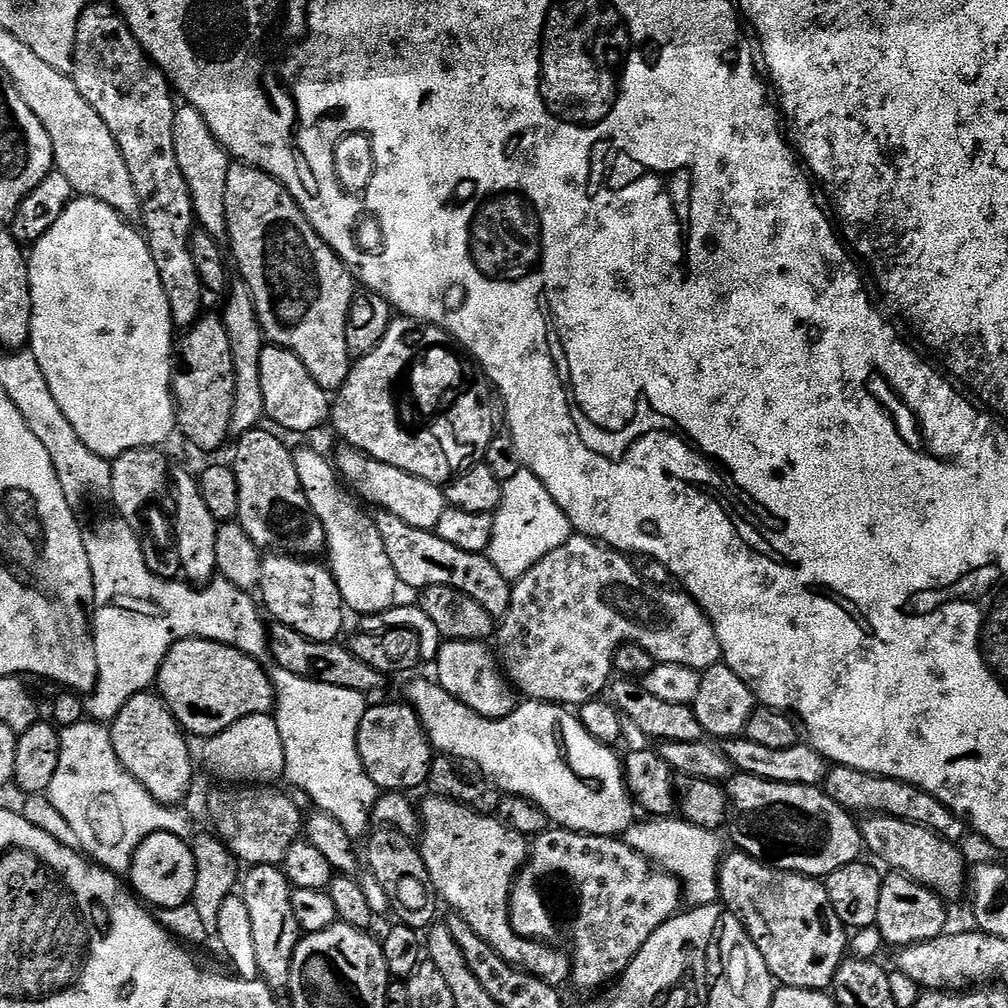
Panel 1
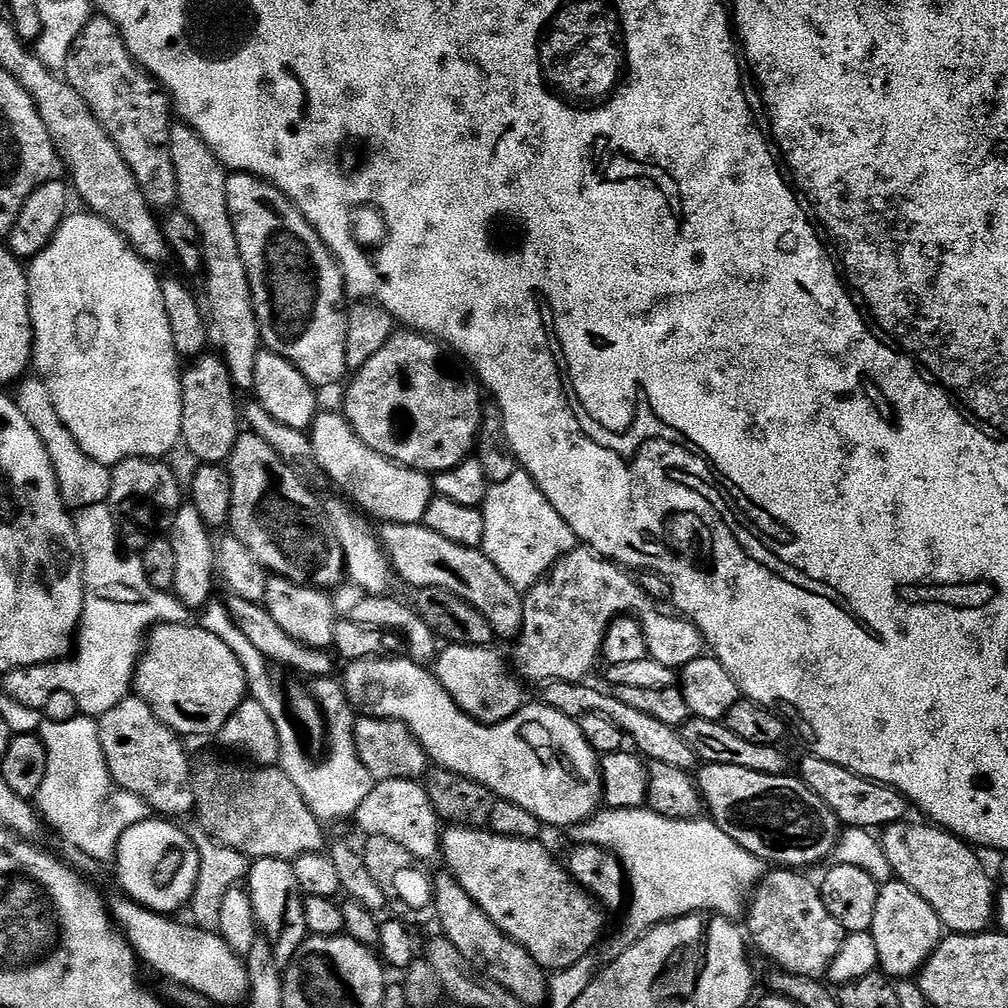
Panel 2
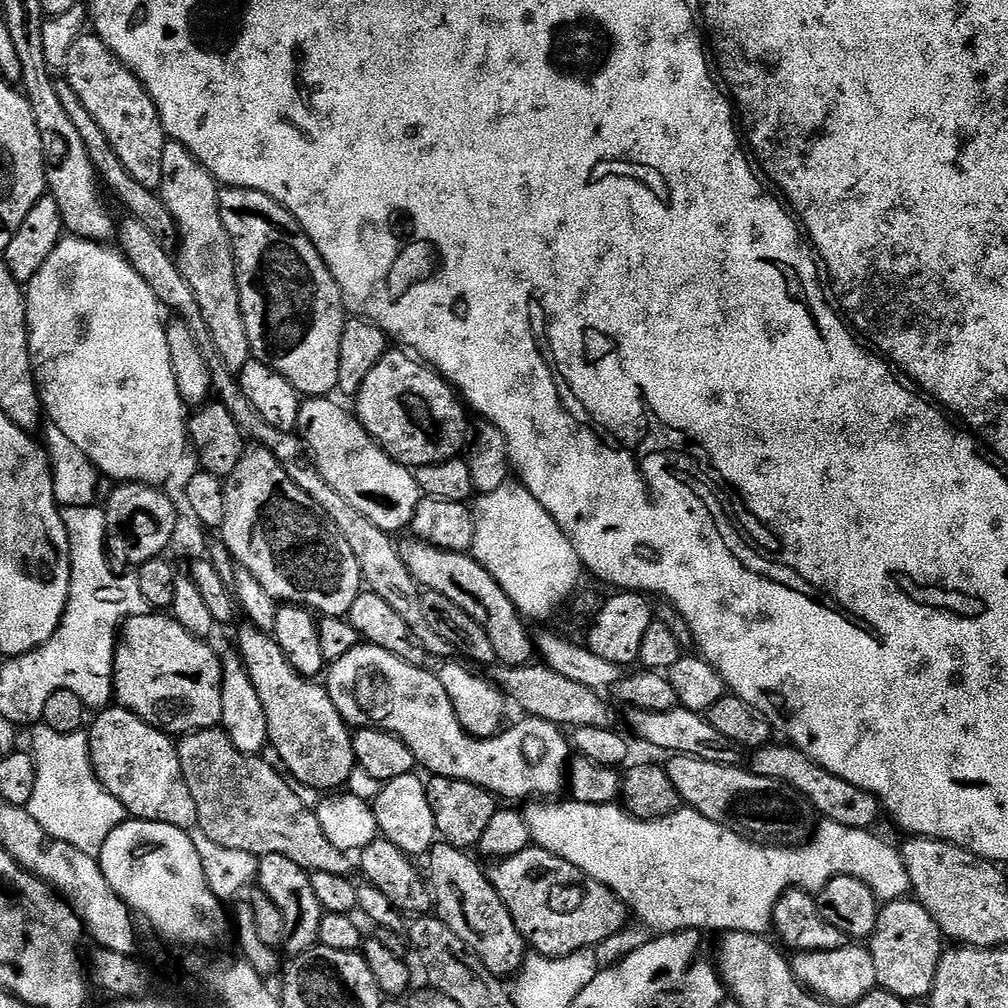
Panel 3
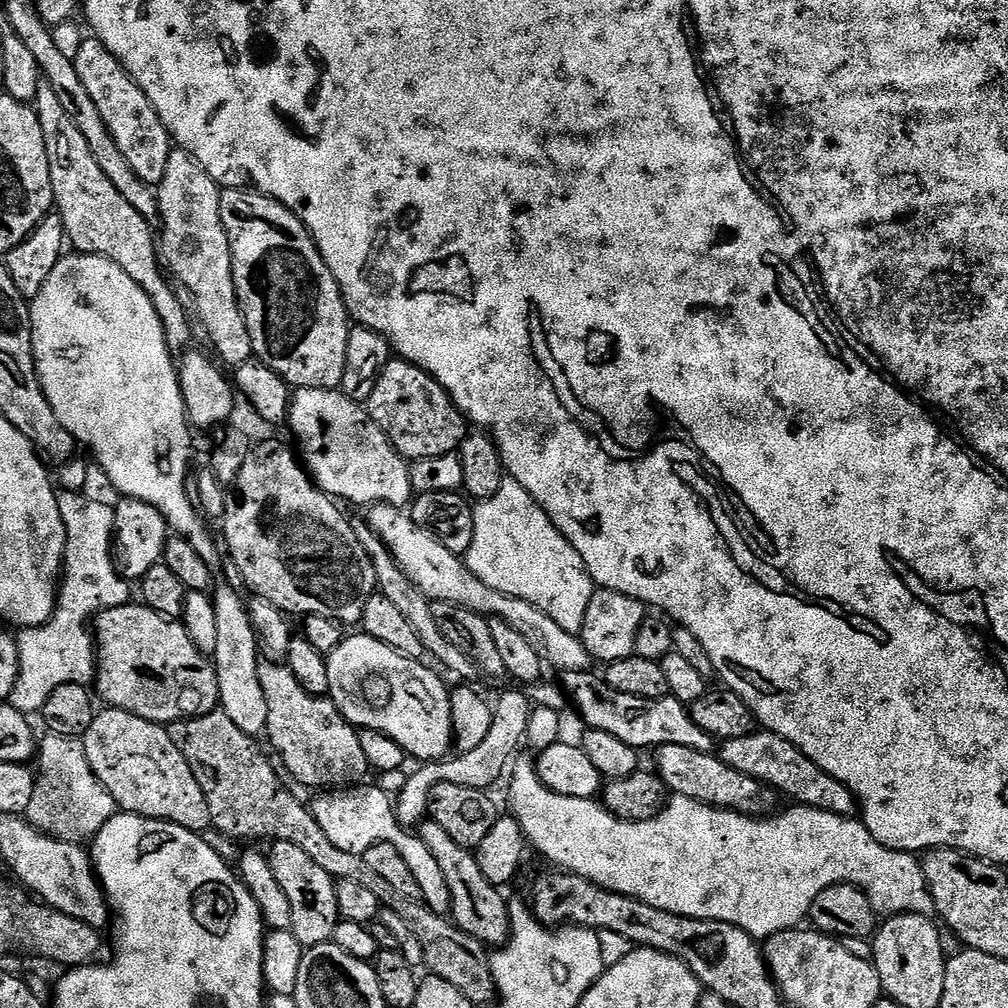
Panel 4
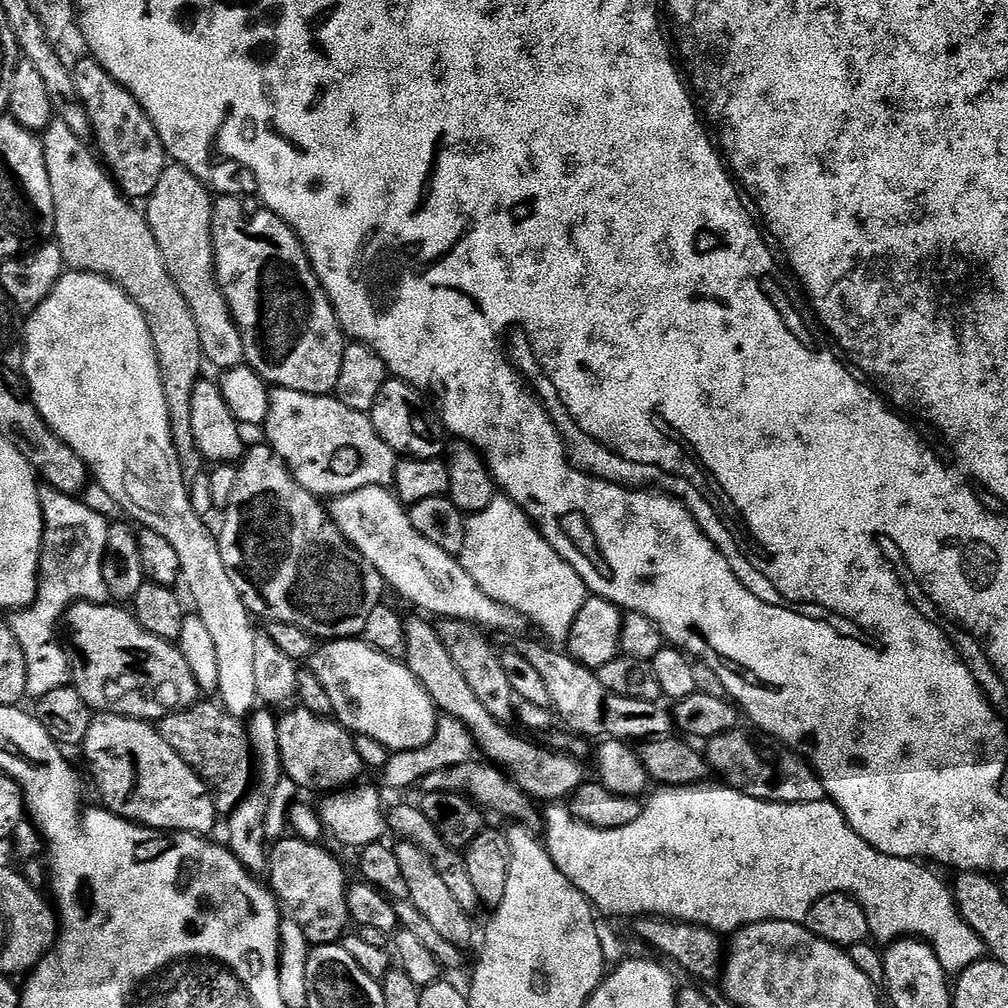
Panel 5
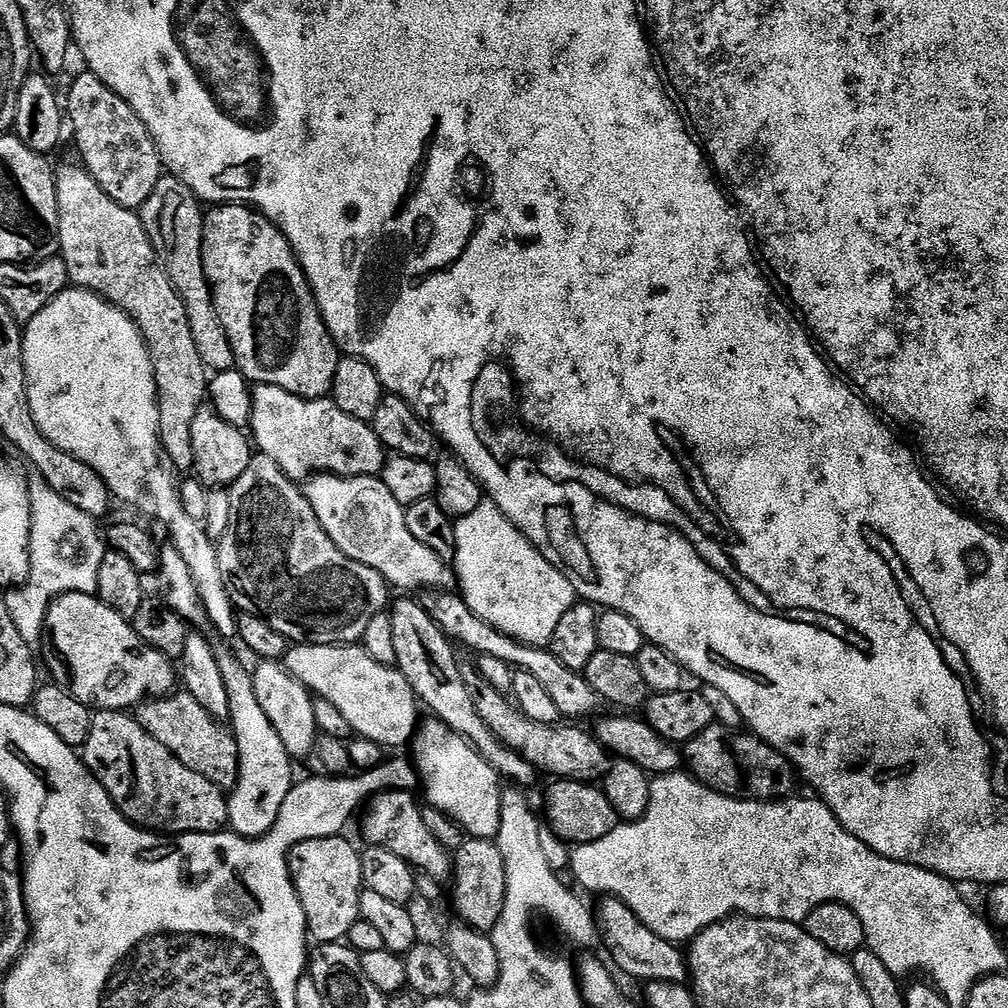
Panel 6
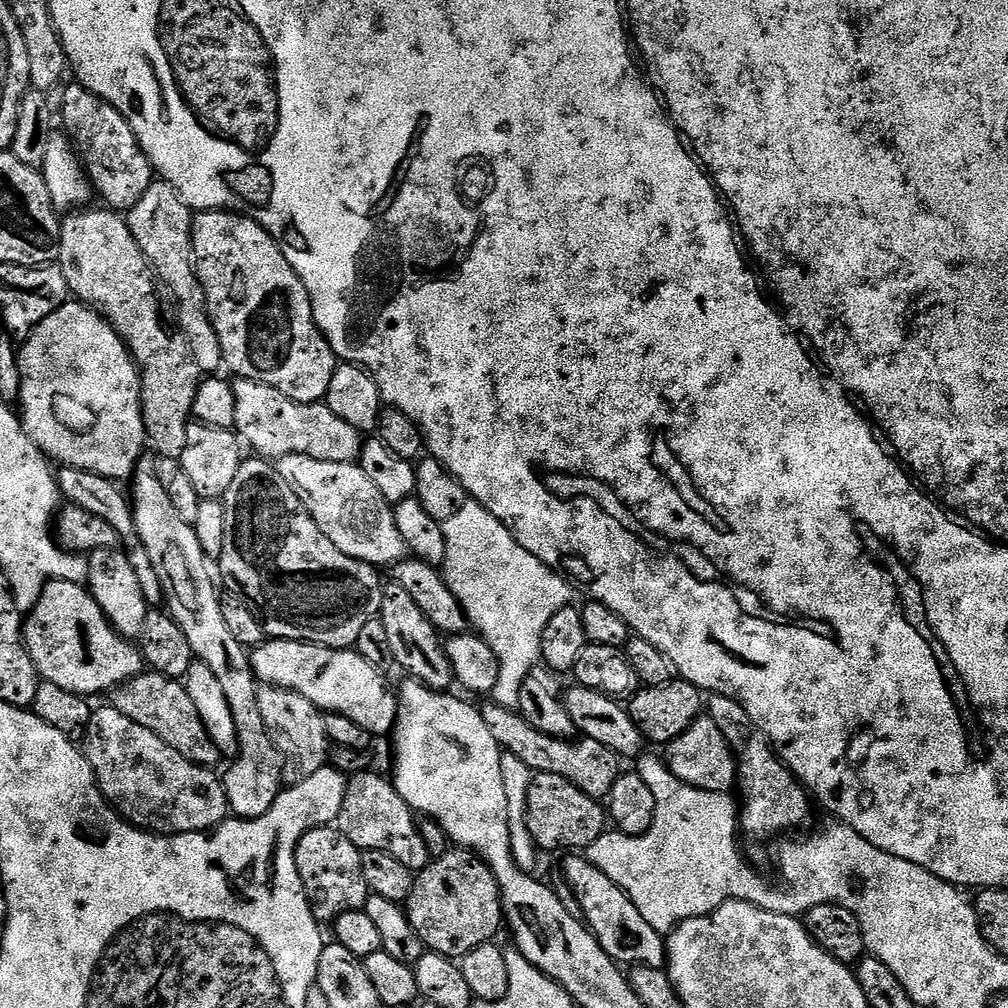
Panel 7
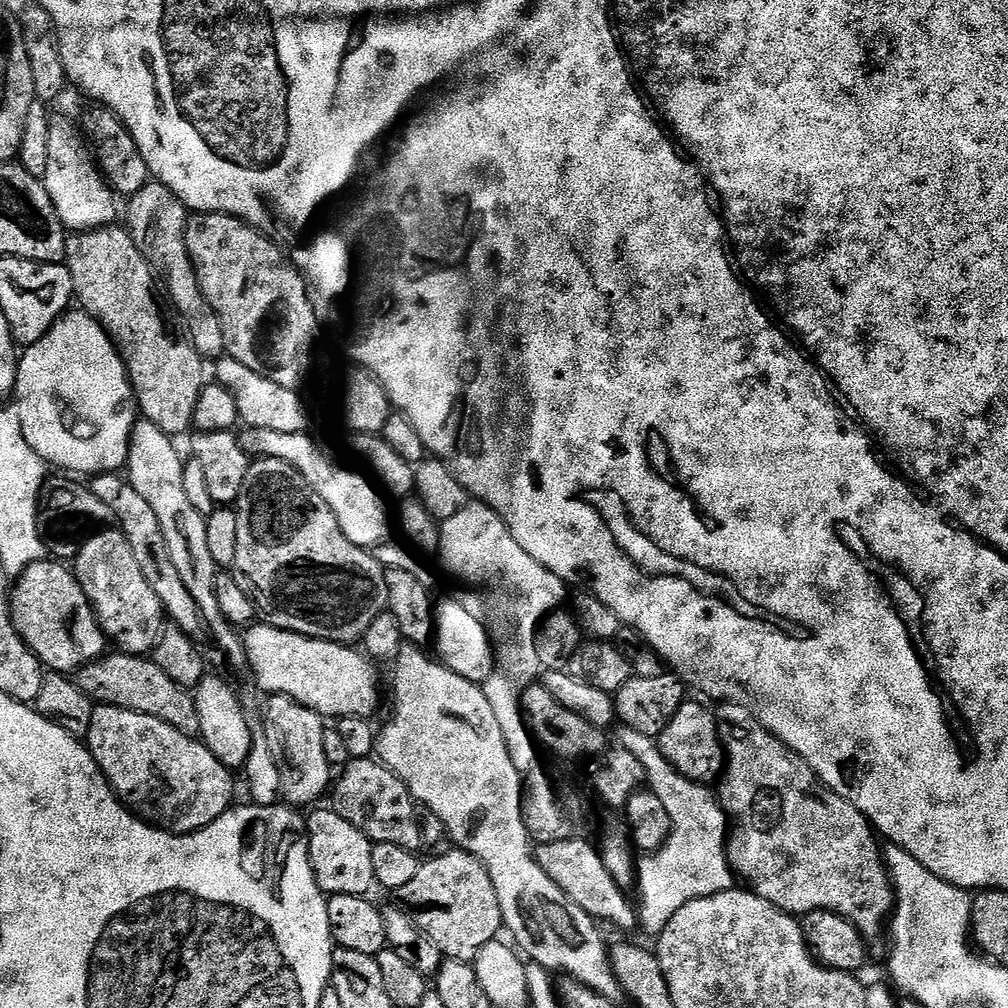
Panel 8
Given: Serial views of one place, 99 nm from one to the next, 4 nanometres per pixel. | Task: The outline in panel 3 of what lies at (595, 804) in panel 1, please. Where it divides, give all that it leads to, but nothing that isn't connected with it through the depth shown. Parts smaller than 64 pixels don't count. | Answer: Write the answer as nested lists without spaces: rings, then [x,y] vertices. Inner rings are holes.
[[[361,642],[348,654],[342,655],[342,658],[330,664],[326,672],[327,694],[347,725],[356,730],[378,728],[381,732],[391,732],[393,736],[399,736],[402,742],[406,742],[406,746],[410,746],[417,765],[421,769],[424,767],[433,777],[445,776],[452,780],[464,780],[466,783],[484,788],[496,798],[505,796],[508,799],[505,801],[508,802],[528,802],[536,797],[556,798],[563,788],[565,791],[566,773],[570,768],[570,740],[569,737],[567,740],[563,736],[561,725],[535,718],[524,718],[521,724],[516,724],[513,728],[505,727],[491,738],[471,736],[460,725],[452,700],[446,694],[439,675],[435,671],[427,672],[428,670],[424,666],[406,663],[402,658],[390,654],[390,650],[382,650],[373,644]]]

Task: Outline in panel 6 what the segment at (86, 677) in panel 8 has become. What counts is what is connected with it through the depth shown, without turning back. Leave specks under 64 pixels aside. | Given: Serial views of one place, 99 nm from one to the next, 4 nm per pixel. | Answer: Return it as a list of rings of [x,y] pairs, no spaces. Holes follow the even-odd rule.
[[[176,690],[166,696],[145,700],[135,709],[134,718],[183,764],[190,766],[194,774],[210,778],[210,782],[214,782],[222,790],[235,787],[239,776],[239,748],[236,737],[221,721],[199,705],[187,690]]]

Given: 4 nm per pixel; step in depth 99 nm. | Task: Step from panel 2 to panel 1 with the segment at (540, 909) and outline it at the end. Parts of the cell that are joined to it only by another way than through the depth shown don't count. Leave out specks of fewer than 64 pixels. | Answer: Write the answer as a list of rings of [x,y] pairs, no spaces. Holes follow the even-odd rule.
[[[432,794],[428,798],[429,800],[418,808],[419,823],[422,825],[418,847],[431,887],[438,893],[439,899],[441,896],[452,907],[451,911],[467,922],[470,930],[478,934],[478,938],[482,938],[482,942],[492,947],[503,960],[521,968],[523,972],[537,976],[547,984],[567,985],[570,980],[569,953],[559,952],[551,943],[527,940],[525,936],[519,936],[508,921],[508,894],[512,890],[512,881],[516,879],[517,872],[528,858],[529,841],[508,829],[495,815],[481,815],[444,796]]]

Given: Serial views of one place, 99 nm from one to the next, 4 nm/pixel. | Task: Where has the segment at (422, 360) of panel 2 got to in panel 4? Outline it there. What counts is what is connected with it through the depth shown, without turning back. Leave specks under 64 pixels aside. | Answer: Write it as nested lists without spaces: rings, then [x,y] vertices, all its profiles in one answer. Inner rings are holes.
[[[399,358],[389,359],[380,371],[366,411],[408,462],[428,461],[436,456],[455,453],[465,439],[465,417],[456,411],[448,393],[427,372]]]

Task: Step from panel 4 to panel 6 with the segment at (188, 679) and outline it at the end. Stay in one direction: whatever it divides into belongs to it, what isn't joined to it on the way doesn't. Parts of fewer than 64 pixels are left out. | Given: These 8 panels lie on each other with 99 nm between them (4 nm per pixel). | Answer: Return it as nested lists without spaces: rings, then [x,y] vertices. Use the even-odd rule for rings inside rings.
[[[67,592],[52,601],[44,619],[43,648],[44,660],[56,679],[53,681],[93,710],[132,710],[145,700],[169,695],[178,684],[177,669],[172,669],[173,661],[163,652],[150,647],[125,617],[119,616],[100,601],[99,595],[91,592]]]

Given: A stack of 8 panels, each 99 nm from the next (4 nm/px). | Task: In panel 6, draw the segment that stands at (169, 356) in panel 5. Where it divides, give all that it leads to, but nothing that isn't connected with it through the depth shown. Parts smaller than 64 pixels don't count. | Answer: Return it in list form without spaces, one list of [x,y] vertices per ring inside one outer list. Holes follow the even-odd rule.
[[[64,164],[55,169],[56,197],[58,198],[58,230],[60,231],[61,256],[66,262],[69,281],[75,287],[85,288],[87,292],[97,292],[103,300],[115,304],[136,323],[144,336],[144,344],[152,359],[152,369],[156,375],[156,401],[160,404],[160,441],[164,453],[173,469],[192,468],[194,462],[194,442],[190,426],[194,426],[194,414],[205,403],[210,383],[209,373],[204,373],[202,349],[197,333],[192,330],[192,320],[182,297],[176,293],[170,277],[164,273],[160,260],[156,257],[157,245],[148,236],[144,223],[131,208],[118,206],[102,186],[88,172],[88,169],[76,164]]]

